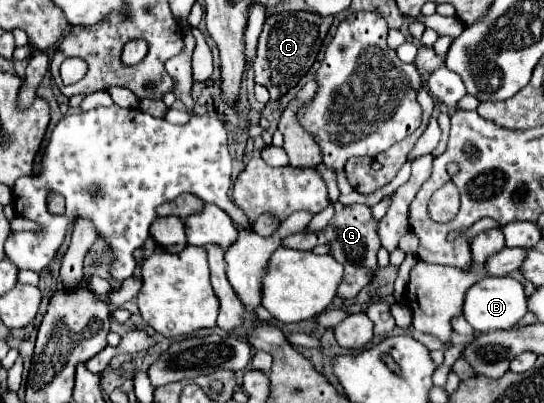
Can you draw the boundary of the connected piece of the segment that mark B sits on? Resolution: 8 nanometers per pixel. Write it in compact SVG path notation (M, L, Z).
M510 276L502 278L484 278L476 282L464 298L464 318L470 322L474 330L490 332L490 330L510 330L516 322L526 314L526 294L518 280Z

